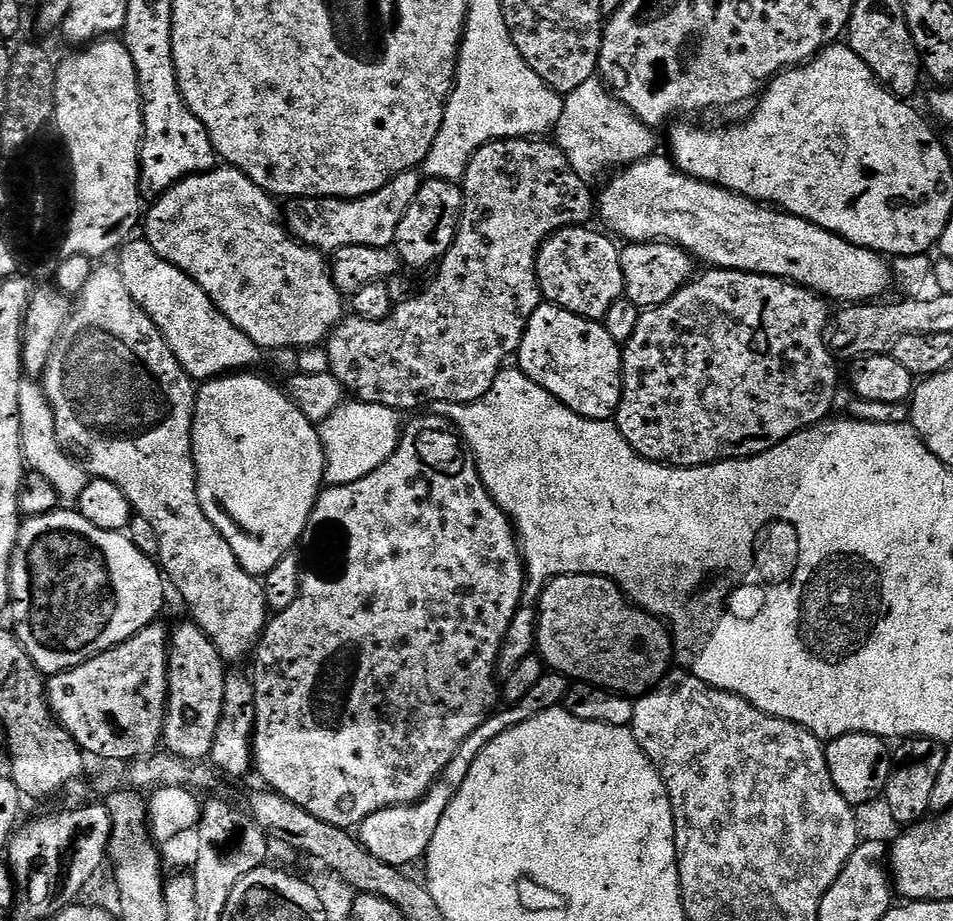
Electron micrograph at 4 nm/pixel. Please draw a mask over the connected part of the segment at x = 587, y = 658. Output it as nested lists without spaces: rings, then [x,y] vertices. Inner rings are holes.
[[[556,576],[545,584],[544,591],[541,592],[538,597],[536,647],[539,657],[551,671],[560,672],[576,682],[596,684],[600,688],[608,688],[611,692],[619,692],[629,698],[639,698],[643,696],[645,692],[652,691],[652,689],[668,675],[674,664],[672,637],[664,621],[652,616],[649,612],[645,612],[643,608],[637,608],[613,580],[607,580],[601,576]]]

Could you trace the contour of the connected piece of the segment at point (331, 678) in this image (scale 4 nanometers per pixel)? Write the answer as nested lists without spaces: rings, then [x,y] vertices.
[[[443,414],[424,416],[421,420],[414,421],[409,428],[407,425],[403,429],[400,444],[394,450],[394,454],[390,454],[390,458],[386,458],[386,462],[382,462],[382,466],[378,466],[378,470],[366,474],[366,478],[362,478],[358,482],[350,482],[349,484],[334,484],[325,487],[321,491],[320,497],[316,500],[314,510],[308,519],[308,525],[304,528],[303,548],[303,575],[300,578],[298,598],[294,598],[294,603],[290,606],[290,610],[282,610],[269,619],[268,626],[264,629],[264,634],[260,638],[260,643],[254,649],[254,659],[251,661],[251,664],[253,664],[252,668],[250,667],[250,675],[254,686],[254,694],[256,695],[256,731],[252,733],[254,772],[255,775],[260,775],[268,783],[265,785],[271,791],[277,792],[279,796],[285,796],[290,802],[294,802],[294,806],[302,806],[302,810],[314,814],[314,818],[322,818],[322,822],[330,822],[339,828],[351,829],[353,826],[359,826],[366,818],[370,818],[370,814],[374,814],[378,810],[393,808],[399,804],[414,804],[417,800],[424,799],[433,784],[439,780],[440,772],[446,770],[446,766],[450,766],[454,753],[458,751],[458,746],[462,746],[462,742],[466,742],[466,738],[470,738],[470,734],[474,730],[478,730],[478,726],[485,724],[488,717],[492,715],[497,707],[496,698],[498,702],[496,659],[500,653],[502,638],[506,638],[506,630],[510,630],[510,622],[514,618],[514,614],[522,606],[523,600],[520,599],[525,599],[526,596],[524,557],[520,554],[520,541],[511,520],[486,490],[486,486],[480,477],[480,472],[476,469],[476,462],[472,459],[471,452],[468,451],[464,441],[460,439],[460,433],[457,432],[455,424]]]

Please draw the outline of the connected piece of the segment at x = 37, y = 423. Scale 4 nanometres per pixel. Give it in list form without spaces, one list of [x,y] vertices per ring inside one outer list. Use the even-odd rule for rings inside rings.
[[[43,390],[36,392],[21,391],[20,394],[20,437],[24,447],[24,462],[31,471],[42,474],[58,490],[61,501],[79,501],[82,490],[86,490],[90,479],[87,472],[80,467],[79,463],[69,453],[65,452],[56,437],[54,426],[54,414],[48,401],[48,396]]]

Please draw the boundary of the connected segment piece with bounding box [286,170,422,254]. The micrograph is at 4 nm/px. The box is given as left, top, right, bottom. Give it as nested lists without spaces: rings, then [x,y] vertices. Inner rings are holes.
[[[419,171],[398,174],[382,190],[356,200],[339,200],[336,196],[305,196],[291,201],[286,208],[286,227],[292,237],[319,252],[331,254],[342,250],[342,246],[374,246],[392,248],[396,243],[398,225],[410,210],[410,202],[418,194],[422,183]]]

